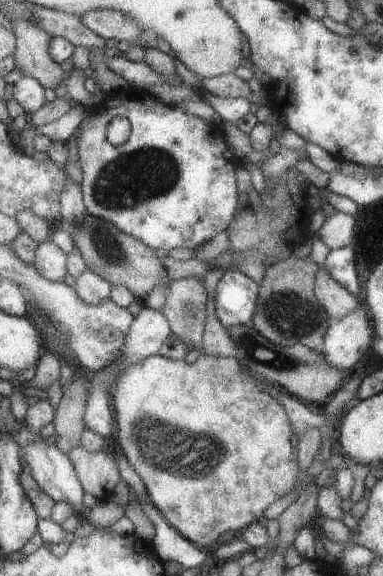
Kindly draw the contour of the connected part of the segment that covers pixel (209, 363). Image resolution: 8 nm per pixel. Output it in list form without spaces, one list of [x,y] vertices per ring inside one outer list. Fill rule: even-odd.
[[[200,354],[199,358],[194,363],[186,363],[184,359],[169,359],[163,357],[162,355],[152,355],[140,362],[137,362],[134,366],[131,366],[121,377],[116,380],[113,386],[111,404],[113,405],[114,420],[116,420],[116,438],[118,439],[118,445],[120,446],[122,452],[124,452],[128,462],[134,468],[136,474],[140,476],[144,486],[147,490],[147,496],[150,502],[161,512],[161,515],[184,537],[196,543],[198,546],[209,545],[215,540],[224,540],[228,532],[236,531],[240,532],[243,528],[249,525],[251,522],[256,520],[262,520],[263,510],[272,504],[278,498],[284,496],[293,490],[296,479],[299,476],[297,459],[295,458],[295,450],[292,448],[292,434],[293,430],[289,423],[289,418],[285,413],[284,407],[274,398],[272,398],[268,393],[266,393],[261,387],[260,383],[257,381],[259,377],[256,377],[250,372],[242,370],[238,359],[234,357],[212,357],[206,354]]]

